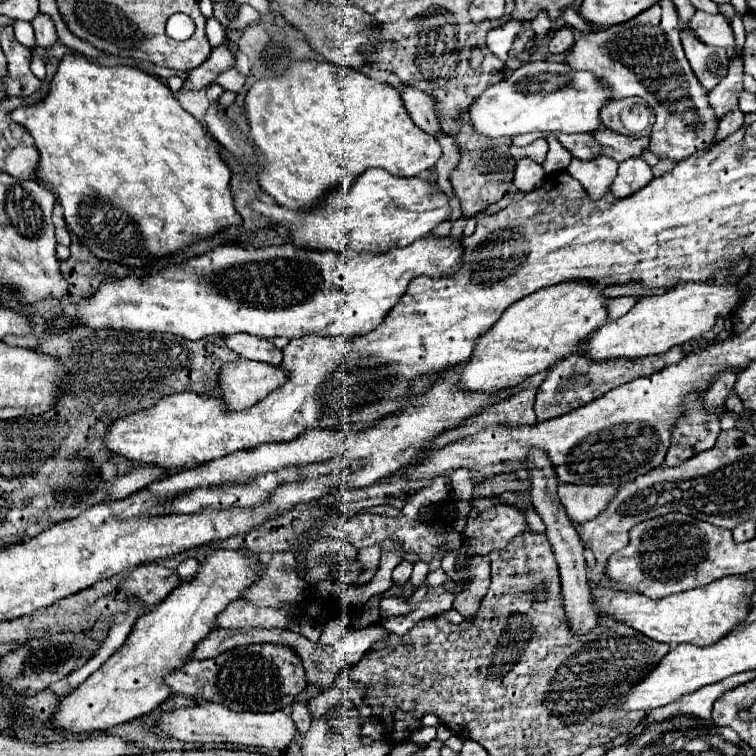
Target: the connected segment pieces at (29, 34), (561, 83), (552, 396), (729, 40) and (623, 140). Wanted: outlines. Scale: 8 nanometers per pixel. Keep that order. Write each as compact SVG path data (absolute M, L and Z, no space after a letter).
M15 21L13 23L13 29L15 29L15 37L21 45L25 47L35 47L35 37L33 37L33 27L29 21Z
M527 61L519 69L505 77L503 81L485 89L469 107L469 117L473 129L485 137L513 137L533 131L563 131L563 133L593 133L601 125L599 109L609 101L609 87L599 83L593 73L567 69L563 63L555 61Z
M682 346L671 348L669 353L643 357L639 361L603 361L603 365L595 365L593 361L587 361L583 355L573 353L571 357L565 357L561 363L557 363L549 377L541 383L535 399L535 413L537 421L547 421L561 417L589 401L595 401L595 397L602 397L603 393L619 387L643 376L649 376L671 364L678 363L685 356Z
M695 11L693 19L687 25L707 45L715 45L715 47L733 47L735 45L735 35L733 35L731 23L721 13L709 15L709 13Z
M601 127L595 131L595 137L601 133L601 153L607 157L613 157L615 161L625 161L627 157L639 157L641 151L649 145L649 137L627 137L621 133L615 133L607 127Z

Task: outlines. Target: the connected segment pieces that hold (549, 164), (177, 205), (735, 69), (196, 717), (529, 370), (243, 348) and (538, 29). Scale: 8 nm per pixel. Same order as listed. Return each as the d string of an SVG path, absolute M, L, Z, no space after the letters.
M553 132L546 137L546 140L549 151L542 165L545 173L553 175L566 170L572 159L571 154L559 143Z
M75 51L75 53L67 53L59 65L57 71L51 79L49 91L45 95L45 99L41 99L39 103L33 105L19 105L11 111L11 117L23 125L35 139L35 147L39 151L39 167L37 167L37 179L41 183L45 183L55 197L59 199L59 203L63 205L65 211L65 223L69 227L71 233L77 235L77 239L87 245L95 257L99 259L109 259L109 261L117 261L123 265L147 265L149 255L151 259L155 257L163 257L169 255L173 251L183 249L185 245L193 243L197 237L193 235L213 235L219 229L225 229L229 225L241 225L241 215L235 211L233 207L233 197L229 193L229 179L231 179L231 171L229 167L221 161L219 151L217 151L217 143L213 137L207 135L207 131L203 131L203 127L197 123L197 119L187 113L175 99L175 95L171 93L171 89L157 77L151 73L141 71L139 67L125 67L125 65L115 65L115 67L101 67L97 63L93 63L87 55Z
M735 51L735 57L729 61L727 75L709 93L709 101L717 117L729 113L731 109L737 109L737 97L741 89L743 89L743 53Z
M199 703L195 707L177 709L175 713L163 713L163 719L159 723L159 733L163 733L165 737L175 737L193 743L235 743L235 745L265 747L265 749L285 749L301 737L301 733L295 727L295 721L285 711L237 713L217 703Z
M565 281L543 287L511 305L499 321L479 339L475 353L469 357L461 387L467 391L511 389L531 375L549 369L557 359L571 353L579 341L605 325L609 319L603 285L591 281Z
M233 333L233 335L225 335L223 341L231 351L235 351L243 359L263 361L263 363L271 363L271 365L281 365L281 361L283 361L281 349L277 349L267 339L259 339L255 335L247 335L247 333Z
M547 11L537 13L537 17L531 21L531 29L535 31L537 37L545 37L551 31L551 19L549 19Z

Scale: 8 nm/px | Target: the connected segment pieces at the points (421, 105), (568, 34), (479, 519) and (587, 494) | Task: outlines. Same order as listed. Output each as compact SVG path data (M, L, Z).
M405 85L399 89L401 93L401 99L403 99L403 105L409 113L409 117L413 119L413 123L435 135L441 131L441 125L439 125L439 119L437 119L437 113L435 113L435 101L431 97L427 97L425 93L421 93L419 89L415 89L413 85Z
M561 27L561 29L555 29L551 33L551 39L549 39L549 51L559 55L559 53L565 53L567 49L571 49L571 45L575 43L575 35L573 35L573 29L569 27Z
M497 495L491 497L473 497L469 501L469 513L465 517L465 529L461 533L463 543L455 551L457 563L467 563L471 557L489 555L493 551L505 551L507 545L517 537L529 533L529 525L525 521L525 513L515 505L505 505Z
M559 485L559 499L567 509L569 519L579 525L583 521L591 521L607 507L607 501L615 495L617 487L605 485Z

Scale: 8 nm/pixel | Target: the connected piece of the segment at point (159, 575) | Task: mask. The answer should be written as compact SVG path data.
M147 563L129 571L129 575L117 585L125 595L137 595L145 601L145 605L153 607L163 601L173 585L179 583L179 575L173 569L167 569L157 563Z

